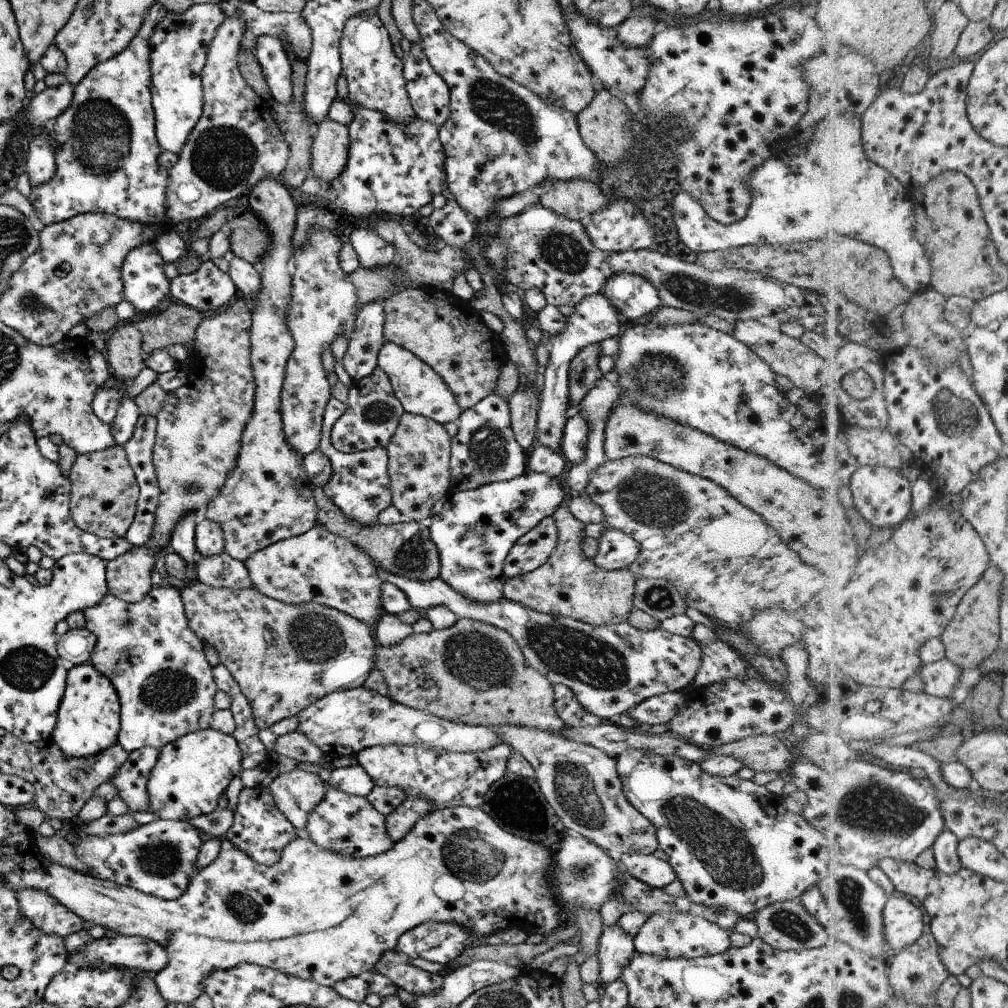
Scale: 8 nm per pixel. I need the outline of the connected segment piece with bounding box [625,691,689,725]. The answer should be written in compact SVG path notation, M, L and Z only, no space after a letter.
M673 691L647 698L625 714L643 724L665 724L686 704L682 691Z

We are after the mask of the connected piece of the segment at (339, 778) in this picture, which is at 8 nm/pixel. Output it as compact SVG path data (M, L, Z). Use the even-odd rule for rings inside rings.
M358 764L333 768L326 775L325 782L346 795L355 795L358 797L366 797L367 793L374 785L367 773Z

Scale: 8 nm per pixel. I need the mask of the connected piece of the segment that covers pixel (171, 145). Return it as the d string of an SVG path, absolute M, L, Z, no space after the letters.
M193 3L181 14L166 11L149 37L150 103L154 133L161 152L169 151L177 156L202 115L200 72L207 47L224 17L219 3Z

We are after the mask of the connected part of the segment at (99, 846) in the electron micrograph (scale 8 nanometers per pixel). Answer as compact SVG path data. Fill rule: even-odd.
M156 818L150 823L139 825L126 833L100 837L86 835L84 838L74 840L71 844L74 846L77 858L85 866L84 872L88 875L134 888L146 895L172 901L186 891L188 881L199 870L194 868L194 864L202 842L203 836L189 823Z

